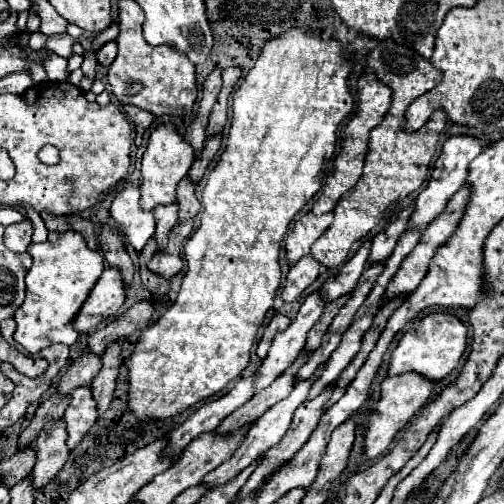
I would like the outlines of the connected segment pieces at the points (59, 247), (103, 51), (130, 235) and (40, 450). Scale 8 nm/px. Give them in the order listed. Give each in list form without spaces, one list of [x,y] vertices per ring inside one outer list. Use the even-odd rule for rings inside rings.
[[[52,231],[48,233],[48,241],[30,245],[28,253],[34,263],[26,275],[26,299],[14,314],[14,339],[30,353],[50,343],[76,343],[78,333],[72,329],[72,319],[104,271],[102,255],[90,251],[84,237],[76,231]]]
[[[108,41],[108,43],[104,43],[100,49],[98,49],[98,53],[96,53],[96,59],[98,59],[98,63],[102,63],[102,65],[112,65],[112,61],[116,59],[116,53],[118,53],[118,49],[116,49],[116,41]]]
[[[128,187],[120,191],[110,207],[110,217],[116,221],[120,233],[124,235],[128,247],[136,253],[154,237],[154,215],[150,211],[142,211],[140,205],[140,189]]]
[[[64,421],[46,423],[42,435],[38,435],[34,443],[36,465],[32,469],[32,485],[36,487],[36,491],[46,487],[56,477],[56,473],[64,467],[68,459],[66,437],[68,435]]]

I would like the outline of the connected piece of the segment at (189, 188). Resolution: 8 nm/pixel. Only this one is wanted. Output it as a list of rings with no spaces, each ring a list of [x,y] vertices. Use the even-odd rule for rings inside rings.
[[[182,179],[182,183],[178,183],[178,207],[180,207],[180,221],[188,221],[192,217],[196,217],[196,213],[200,211],[200,201],[194,195],[196,185],[190,183],[190,179]]]

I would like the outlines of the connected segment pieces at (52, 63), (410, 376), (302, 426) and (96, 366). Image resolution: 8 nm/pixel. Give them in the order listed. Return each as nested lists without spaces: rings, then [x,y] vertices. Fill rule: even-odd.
[[[52,55],[50,59],[46,59],[44,69],[46,69],[50,81],[68,81],[68,77],[70,77],[68,61],[60,55]]]
[[[402,373],[402,375],[386,377],[382,381],[382,397],[376,407],[378,419],[376,419],[376,413],[370,417],[370,427],[368,427],[366,441],[364,441],[364,451],[368,457],[374,459],[374,457],[380,457],[382,453],[386,453],[386,449],[392,443],[392,439],[396,437],[396,433],[426,405],[428,397],[434,393],[434,383],[436,381],[426,379],[424,375],[418,375],[418,373]]]
[[[330,383],[326,389],[322,389],[322,393],[316,399],[306,401],[306,403],[302,403],[302,407],[298,407],[298,411],[294,413],[290,431],[286,433],[286,439],[282,439],[282,443],[278,443],[278,447],[274,447],[274,451],[266,451],[262,463],[254,469],[254,473],[250,475],[246,485],[240,489],[238,499],[256,491],[262,485],[266,475],[280,469],[302,449],[306,439],[310,439],[314,427],[318,427],[318,419],[322,419],[322,415],[326,413],[324,405],[328,403],[332,391],[334,391],[334,383]]]
[[[84,353],[80,359],[76,359],[68,371],[60,377],[60,383],[58,383],[58,393],[60,395],[70,395],[74,389],[78,387],[84,387],[84,385],[90,385],[92,379],[98,375],[102,367],[102,359],[92,355],[92,353]]]

